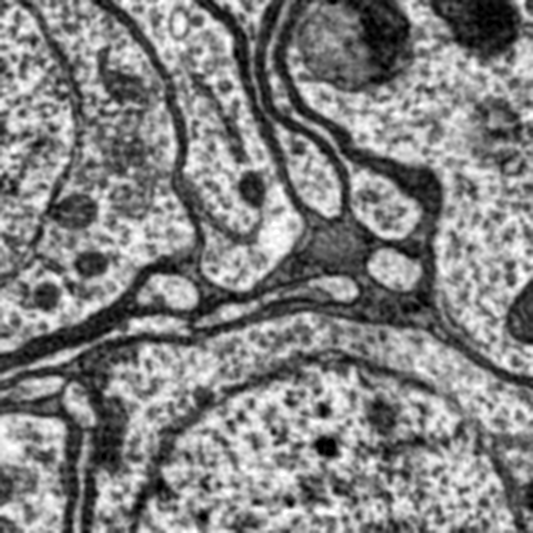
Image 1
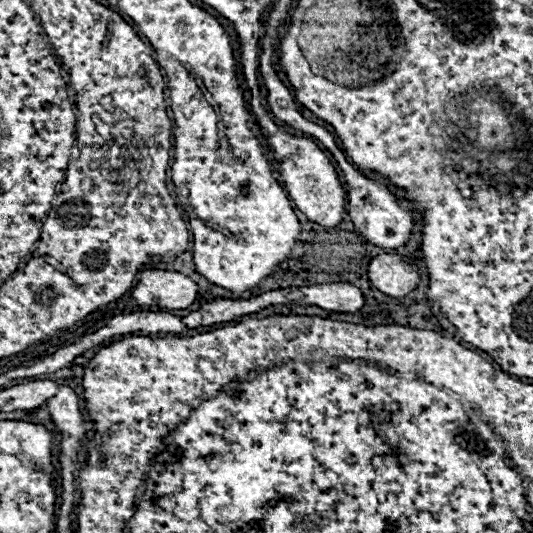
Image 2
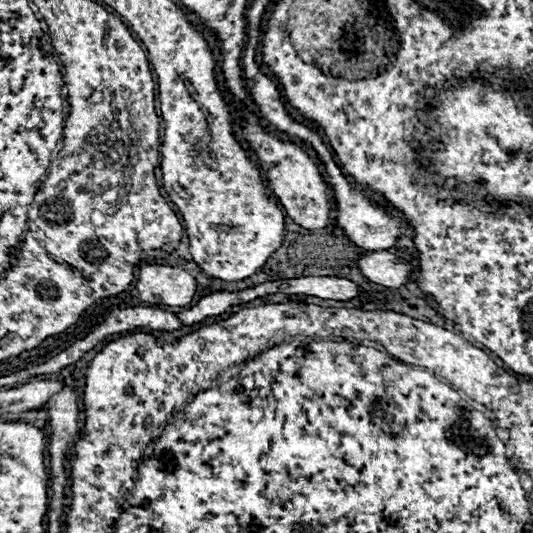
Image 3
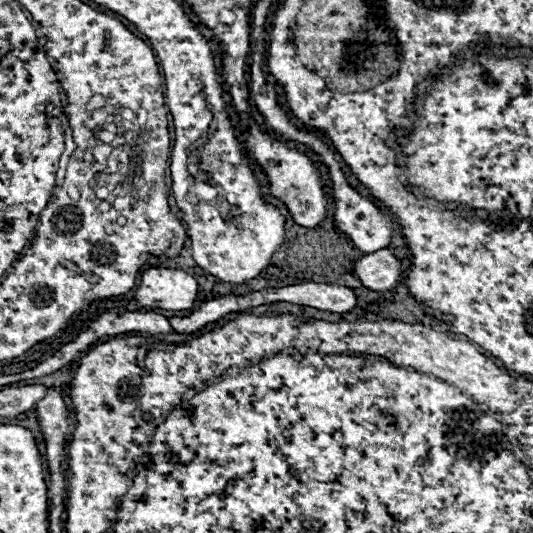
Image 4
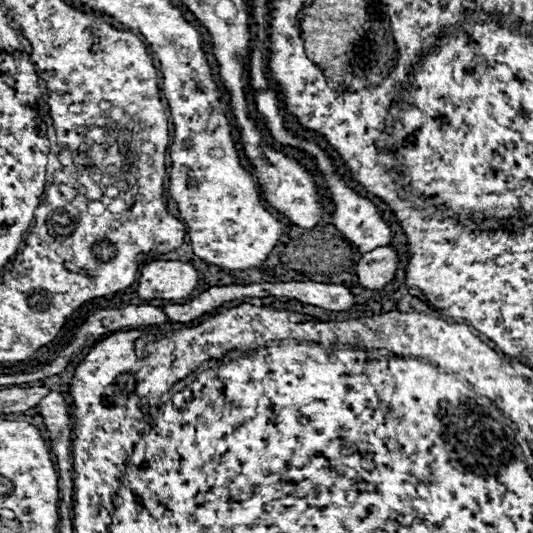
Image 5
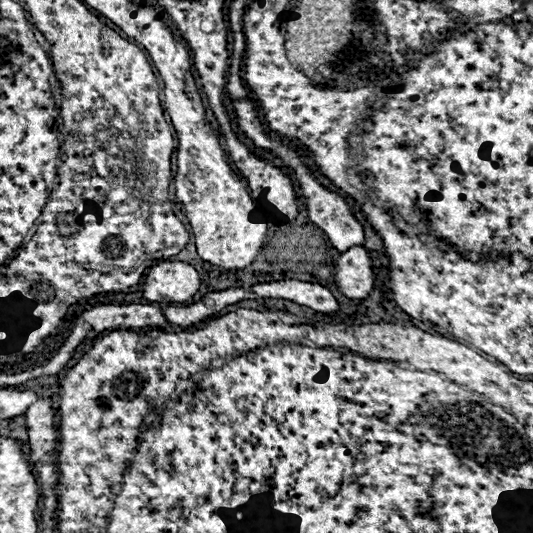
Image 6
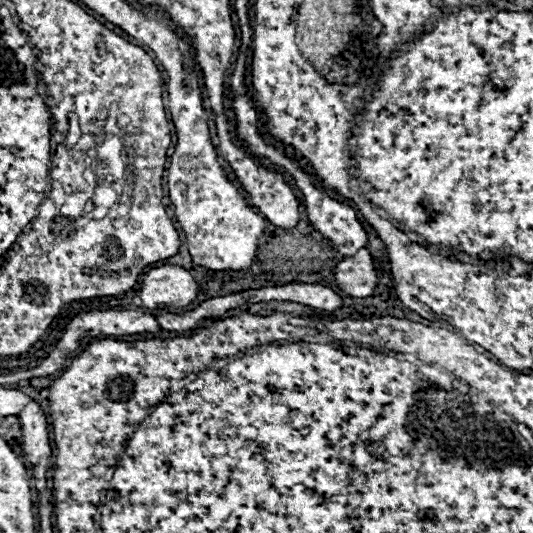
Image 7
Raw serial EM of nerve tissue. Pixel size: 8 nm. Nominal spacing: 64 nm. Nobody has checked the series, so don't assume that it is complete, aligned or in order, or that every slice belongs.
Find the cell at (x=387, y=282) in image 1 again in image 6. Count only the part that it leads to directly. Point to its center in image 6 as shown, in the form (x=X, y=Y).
(x=354, y=274)

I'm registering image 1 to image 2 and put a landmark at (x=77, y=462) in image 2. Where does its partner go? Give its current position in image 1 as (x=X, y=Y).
(x=84, y=454)

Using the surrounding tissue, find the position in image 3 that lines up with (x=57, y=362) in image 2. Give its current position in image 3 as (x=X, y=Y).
(x=67, y=358)

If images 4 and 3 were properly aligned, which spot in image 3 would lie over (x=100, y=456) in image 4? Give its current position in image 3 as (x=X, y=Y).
(x=97, y=459)

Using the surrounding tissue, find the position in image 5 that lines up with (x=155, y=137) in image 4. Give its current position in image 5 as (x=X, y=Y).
(x=152, y=133)

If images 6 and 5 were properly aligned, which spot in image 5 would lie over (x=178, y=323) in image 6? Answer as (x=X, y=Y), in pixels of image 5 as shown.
(x=175, y=319)

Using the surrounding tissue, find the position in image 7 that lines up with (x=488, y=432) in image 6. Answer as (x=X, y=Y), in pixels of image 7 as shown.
(x=477, y=432)

